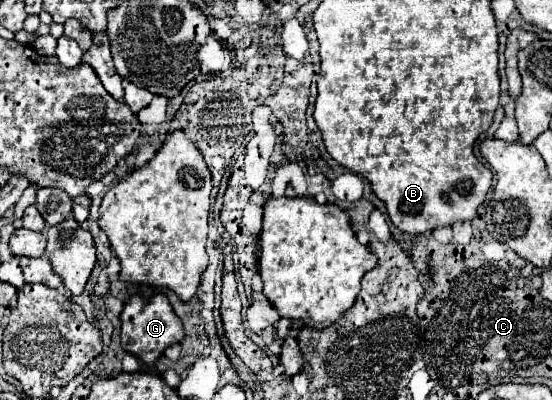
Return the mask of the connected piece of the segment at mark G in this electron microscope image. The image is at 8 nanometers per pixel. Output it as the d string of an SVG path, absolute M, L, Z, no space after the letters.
M155 295L149 301L143 301L141 297L131 297L121 311L121 321L123 321L123 329L121 329L123 349L127 353L139 357L147 365L153 365L167 347L179 343L185 337L183 325L179 321L179 317L173 313L171 303L165 295Z

